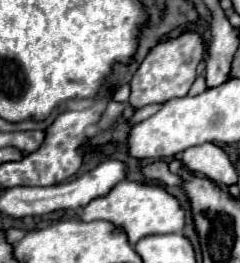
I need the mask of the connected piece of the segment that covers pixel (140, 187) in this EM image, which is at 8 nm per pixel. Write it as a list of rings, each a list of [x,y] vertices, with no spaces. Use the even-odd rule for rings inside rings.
[[[124,180],[108,198],[98,198],[96,202],[90,202],[86,208],[80,210],[80,220],[92,222],[92,220],[108,220],[114,222],[116,226],[124,228],[128,234],[128,240],[132,246],[152,234],[174,234],[182,232],[186,224],[186,212],[178,198],[166,192],[164,186],[160,184],[148,184],[148,182],[134,182],[134,180]]]

